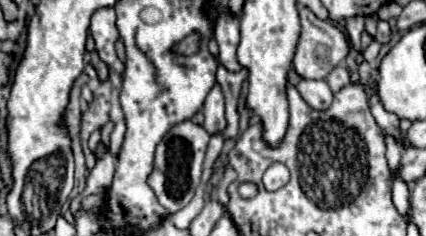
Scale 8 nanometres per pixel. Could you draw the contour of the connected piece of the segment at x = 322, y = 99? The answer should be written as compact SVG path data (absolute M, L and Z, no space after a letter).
M300 79L296 85L302 99L314 107L314 109L328 109L332 103L332 91L326 85L326 81L314 81L314 79Z

